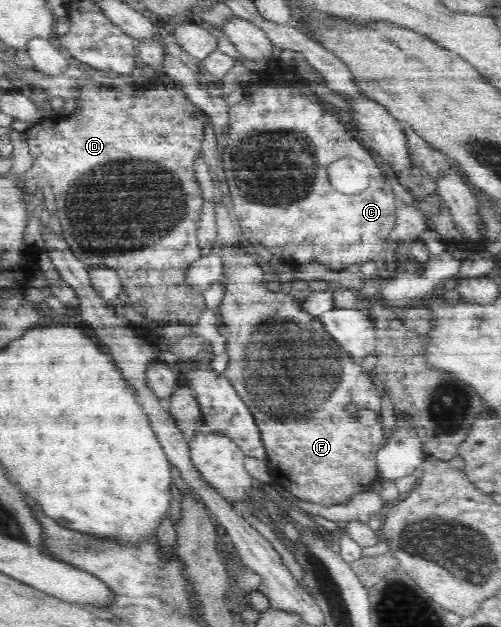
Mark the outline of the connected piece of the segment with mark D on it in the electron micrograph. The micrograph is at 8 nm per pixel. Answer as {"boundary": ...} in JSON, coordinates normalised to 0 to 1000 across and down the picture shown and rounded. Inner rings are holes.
{"boundary":[[[339,121],[303,129],[295,145],[275,155],[248,148],[232,152],[224,132],[202,137],[172,136],[160,148],[160,174],[152,187],[92,188],[50,209],[56,241],[66,254],[62,270],[50,274],[62,285],[88,285],[102,298],[126,383],[152,410],[168,407],[174,426],[218,426],[240,439],[242,458],[263,490],[283,502],[283,477],[367,477],[371,502],[291,502],[315,515],[387,518],[409,494],[407,477],[379,467],[367,455],[371,429],[399,407],[391,365],[401,359],[403,305],[391,292],[383,260],[403,241],[411,183],[355,144]],[[236,404],[240,413],[220,413]]]}

